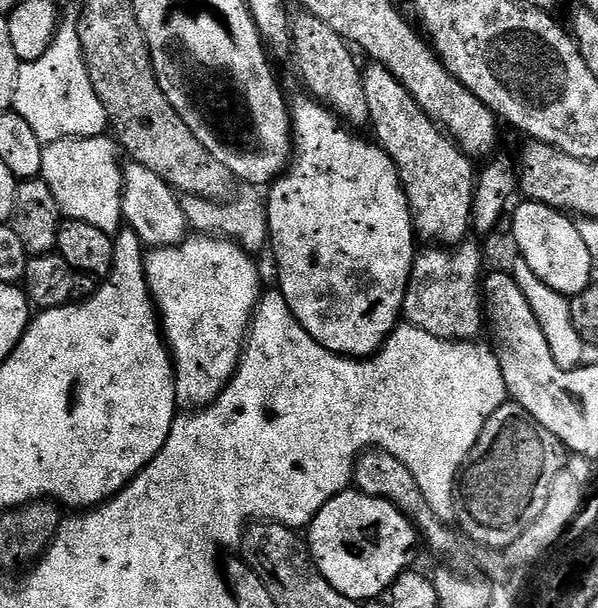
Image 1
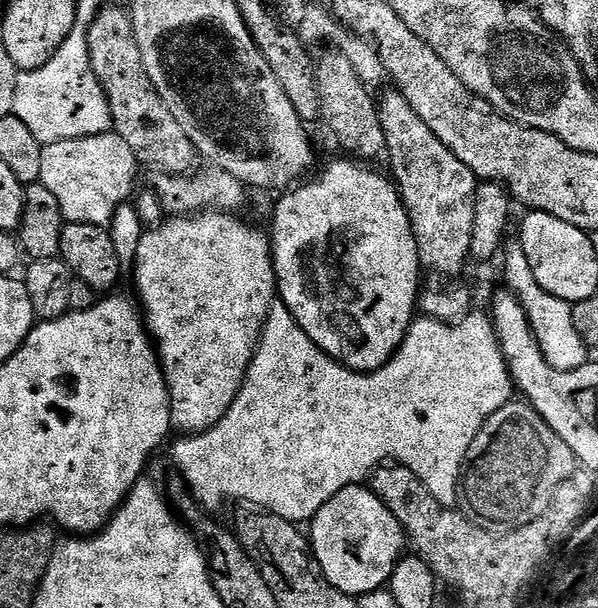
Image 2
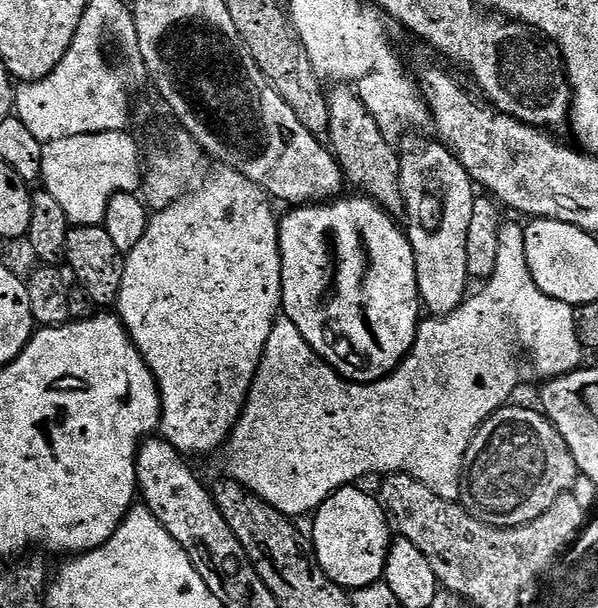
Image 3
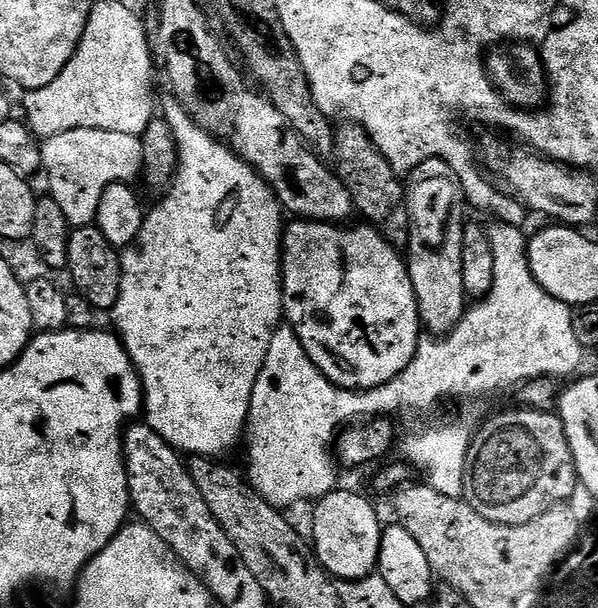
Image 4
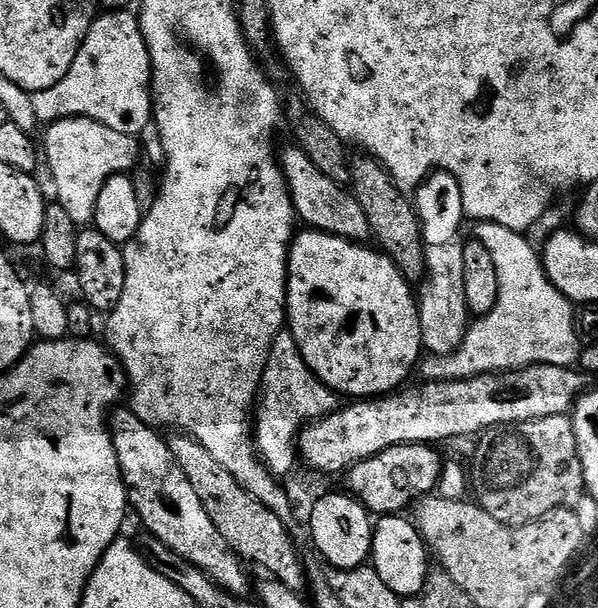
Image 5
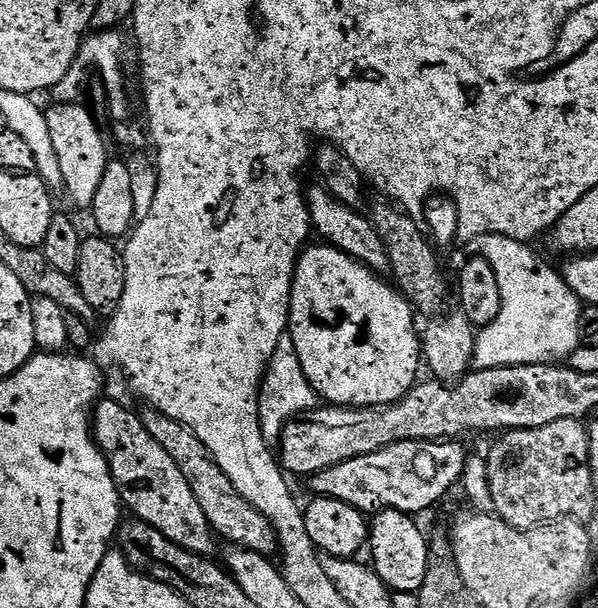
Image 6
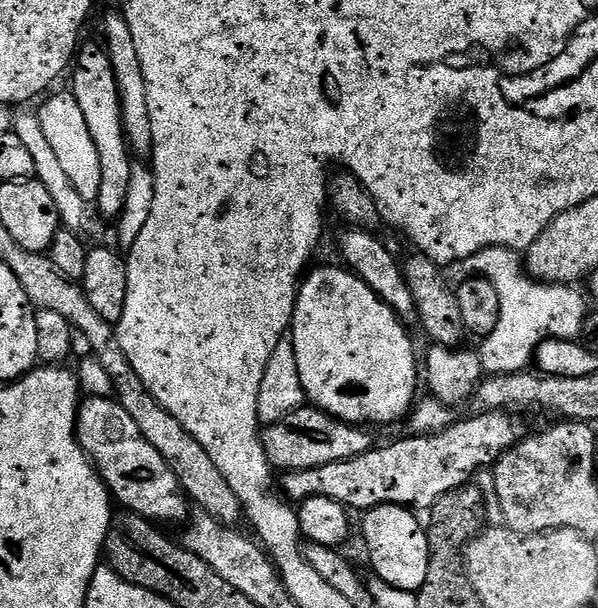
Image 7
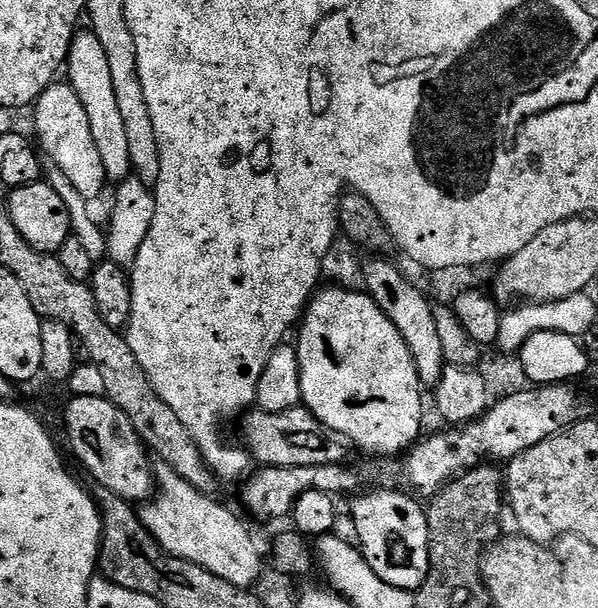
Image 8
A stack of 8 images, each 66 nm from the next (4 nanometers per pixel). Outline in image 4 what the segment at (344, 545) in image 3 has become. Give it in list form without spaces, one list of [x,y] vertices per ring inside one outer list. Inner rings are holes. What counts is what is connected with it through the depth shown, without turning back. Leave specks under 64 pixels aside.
[[[333,490],[315,501],[310,543],[329,576],[337,581],[366,578],[377,571],[380,563],[380,516],[366,497],[340,491]]]

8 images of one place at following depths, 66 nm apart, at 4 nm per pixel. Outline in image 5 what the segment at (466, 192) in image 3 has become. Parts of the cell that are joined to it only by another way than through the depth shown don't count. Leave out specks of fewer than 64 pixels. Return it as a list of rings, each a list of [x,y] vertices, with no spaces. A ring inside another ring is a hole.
[[[434,172],[427,176],[414,193],[424,235],[424,257],[428,263],[426,279],[418,288],[422,348],[434,356],[453,356],[462,346],[470,327],[466,282],[462,278],[464,244],[460,240],[460,227],[466,224],[466,217],[460,206],[461,198],[462,190],[449,172]]]

